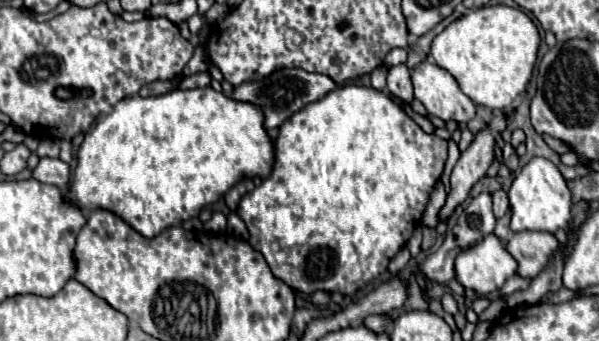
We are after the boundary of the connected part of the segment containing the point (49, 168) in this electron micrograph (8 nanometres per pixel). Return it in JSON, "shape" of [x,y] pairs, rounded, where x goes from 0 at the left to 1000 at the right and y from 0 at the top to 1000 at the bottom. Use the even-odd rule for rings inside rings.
{"shape":[[[67,463],[63,487],[53,499],[53,516],[70,540],[87,540],[107,557],[117,528],[117,493],[100,463]]]}

